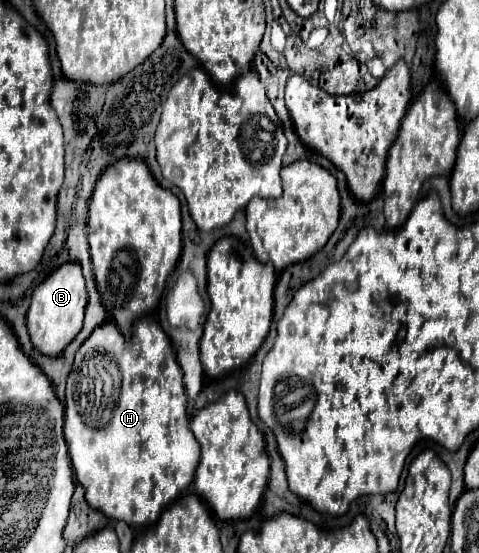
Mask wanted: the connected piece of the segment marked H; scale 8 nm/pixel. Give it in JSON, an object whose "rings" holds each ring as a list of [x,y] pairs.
{"rings":[[[143,316],[133,324],[133,336],[131,340],[125,340],[121,330],[113,322],[105,322],[93,330],[93,334],[87,338],[85,344],[75,354],[75,364],[67,380],[67,400],[65,400],[65,440],[69,446],[69,456],[71,464],[75,470],[77,480],[85,488],[85,498],[89,506],[95,510],[101,510],[105,516],[111,516],[115,520],[123,520],[129,526],[141,526],[145,522],[157,522],[161,516],[161,510],[175,500],[175,496],[191,484],[195,478],[197,462],[201,456],[201,448],[197,446],[197,438],[193,438],[193,432],[189,430],[189,420],[187,420],[187,398],[185,398],[185,386],[181,382],[181,368],[177,366],[177,356],[175,350],[167,338],[167,334],[161,330],[155,318]]]}

